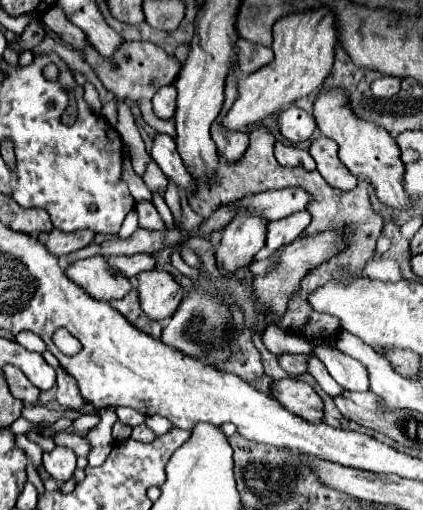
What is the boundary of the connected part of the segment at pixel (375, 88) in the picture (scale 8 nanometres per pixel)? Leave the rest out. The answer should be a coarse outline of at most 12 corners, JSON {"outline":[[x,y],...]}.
{"outline":[[377,78],[371,92],[377,98],[391,98],[399,92],[399,78]]}

